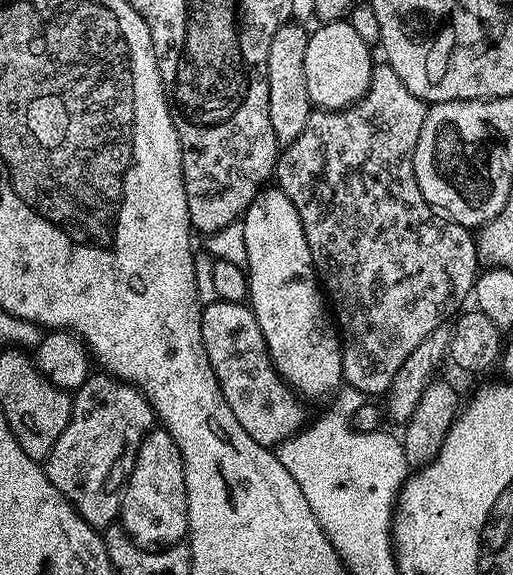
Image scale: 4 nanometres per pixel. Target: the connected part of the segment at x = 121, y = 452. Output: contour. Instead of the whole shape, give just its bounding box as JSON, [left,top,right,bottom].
[46,371,153,529]

